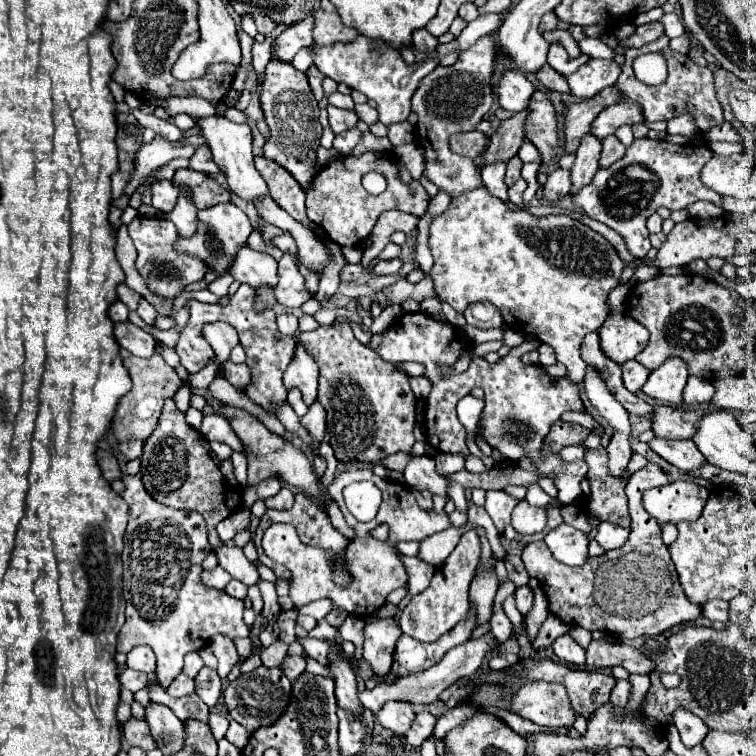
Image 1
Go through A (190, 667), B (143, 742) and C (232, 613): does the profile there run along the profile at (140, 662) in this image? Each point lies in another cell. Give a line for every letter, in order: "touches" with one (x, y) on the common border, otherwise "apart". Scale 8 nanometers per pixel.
A: apart
B: apart
C: touches (153, 653)

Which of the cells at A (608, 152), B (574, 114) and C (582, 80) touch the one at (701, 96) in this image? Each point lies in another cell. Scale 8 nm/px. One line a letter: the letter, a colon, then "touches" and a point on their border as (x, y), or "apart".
A: apart
B: touches (617, 90)
C: touches (619, 75)

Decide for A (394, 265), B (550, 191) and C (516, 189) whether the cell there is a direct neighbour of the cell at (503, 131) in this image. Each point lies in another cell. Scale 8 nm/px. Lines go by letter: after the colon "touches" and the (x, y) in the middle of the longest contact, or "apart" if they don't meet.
A: apart
B: apart
C: apart

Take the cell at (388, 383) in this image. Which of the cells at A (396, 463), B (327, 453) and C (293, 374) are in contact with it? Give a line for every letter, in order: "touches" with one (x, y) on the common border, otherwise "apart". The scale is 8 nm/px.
A: touches (389, 456)
B: touches (332, 448)
C: touches (315, 363)

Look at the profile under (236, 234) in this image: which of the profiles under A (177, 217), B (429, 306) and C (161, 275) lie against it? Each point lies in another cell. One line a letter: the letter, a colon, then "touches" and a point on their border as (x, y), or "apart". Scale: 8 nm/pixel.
A: touches (194, 229)
B: apart
C: touches (188, 255)

